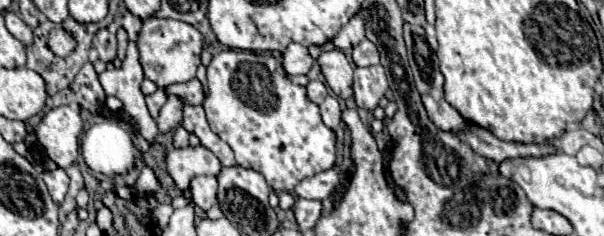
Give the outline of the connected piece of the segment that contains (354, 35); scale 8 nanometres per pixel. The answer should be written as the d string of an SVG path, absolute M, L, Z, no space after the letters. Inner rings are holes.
M354 16L332 40L336 48L347 51L365 39L365 24L360 16Z

